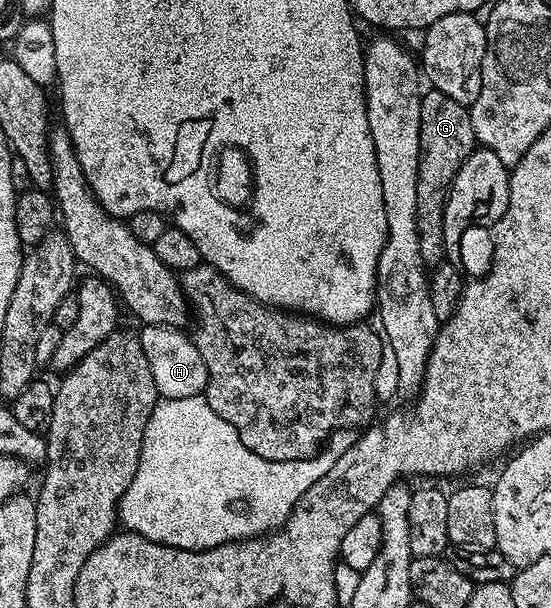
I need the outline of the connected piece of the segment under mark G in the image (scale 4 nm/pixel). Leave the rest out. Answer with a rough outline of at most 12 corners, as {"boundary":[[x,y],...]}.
{"boundary":[[421,96],[418,247],[445,260],[444,204],[478,142],[469,106]]}

